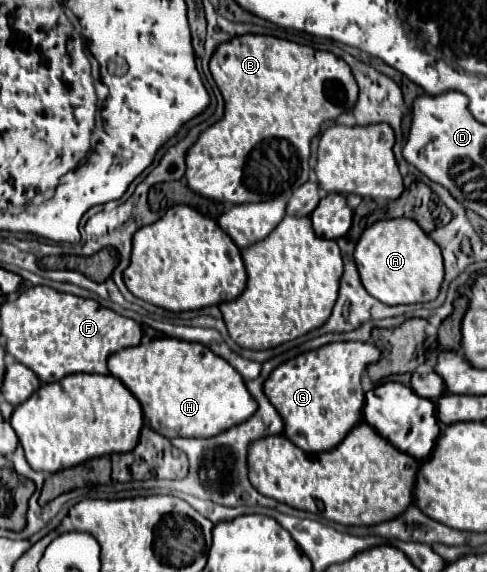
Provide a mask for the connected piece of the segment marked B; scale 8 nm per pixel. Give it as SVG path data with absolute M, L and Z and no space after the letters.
M247 34L221 44L211 58L211 74L225 100L225 116L199 136L187 152L187 184L193 192L231 204L249 204L275 198L289 198L299 184L309 180L311 140L325 122L351 112L357 100L357 82L349 66L331 52L313 50L277 36Z

